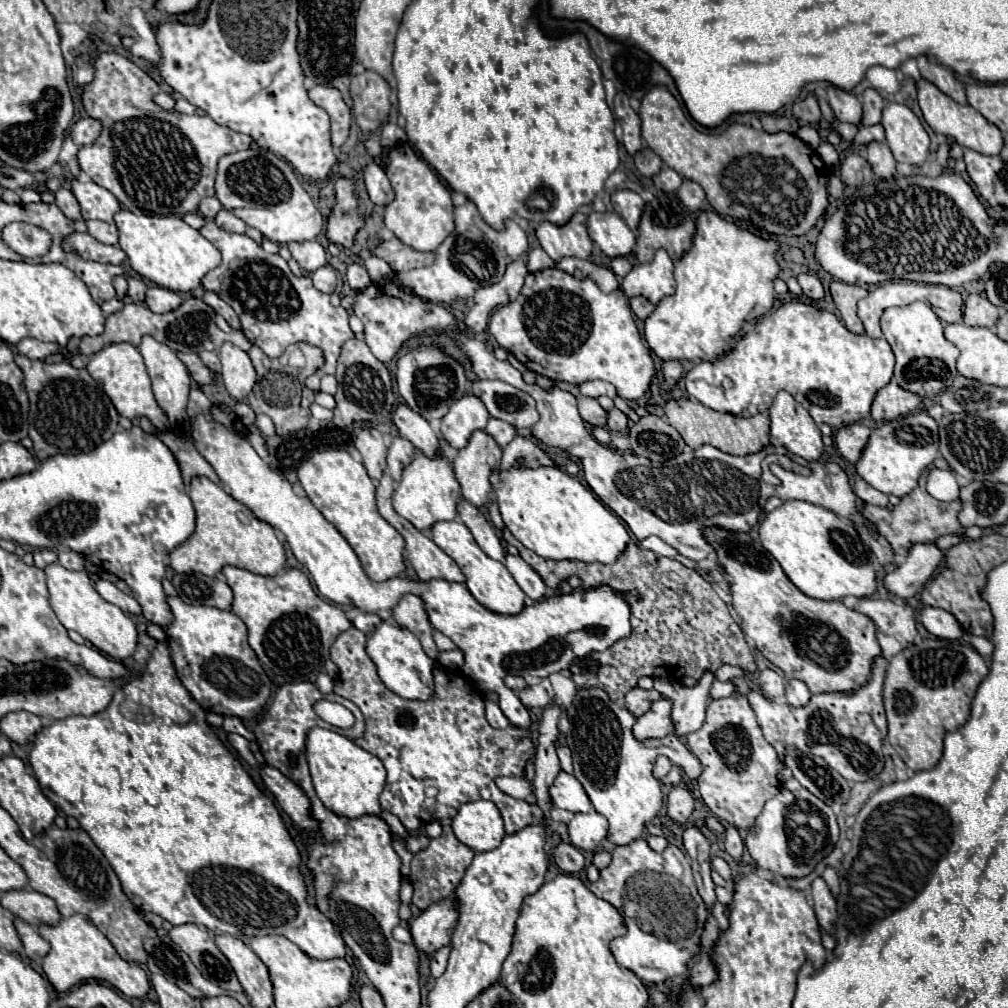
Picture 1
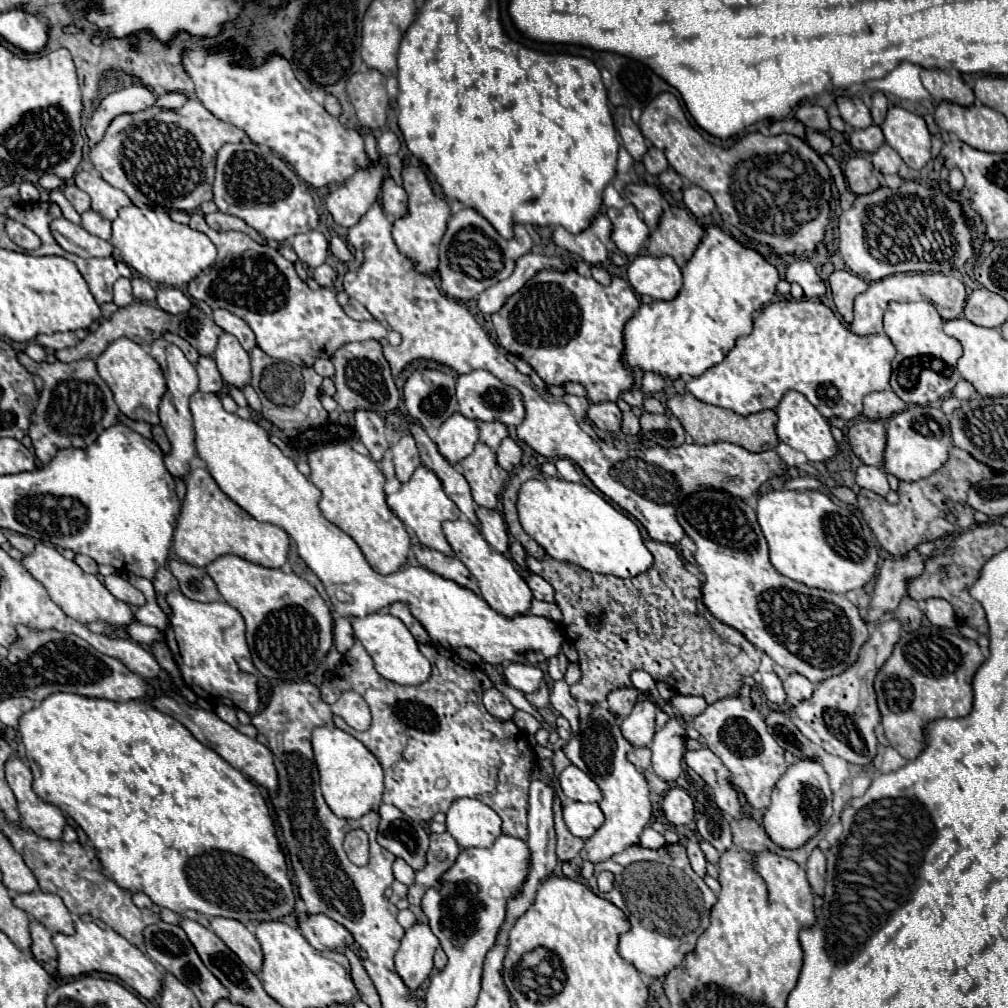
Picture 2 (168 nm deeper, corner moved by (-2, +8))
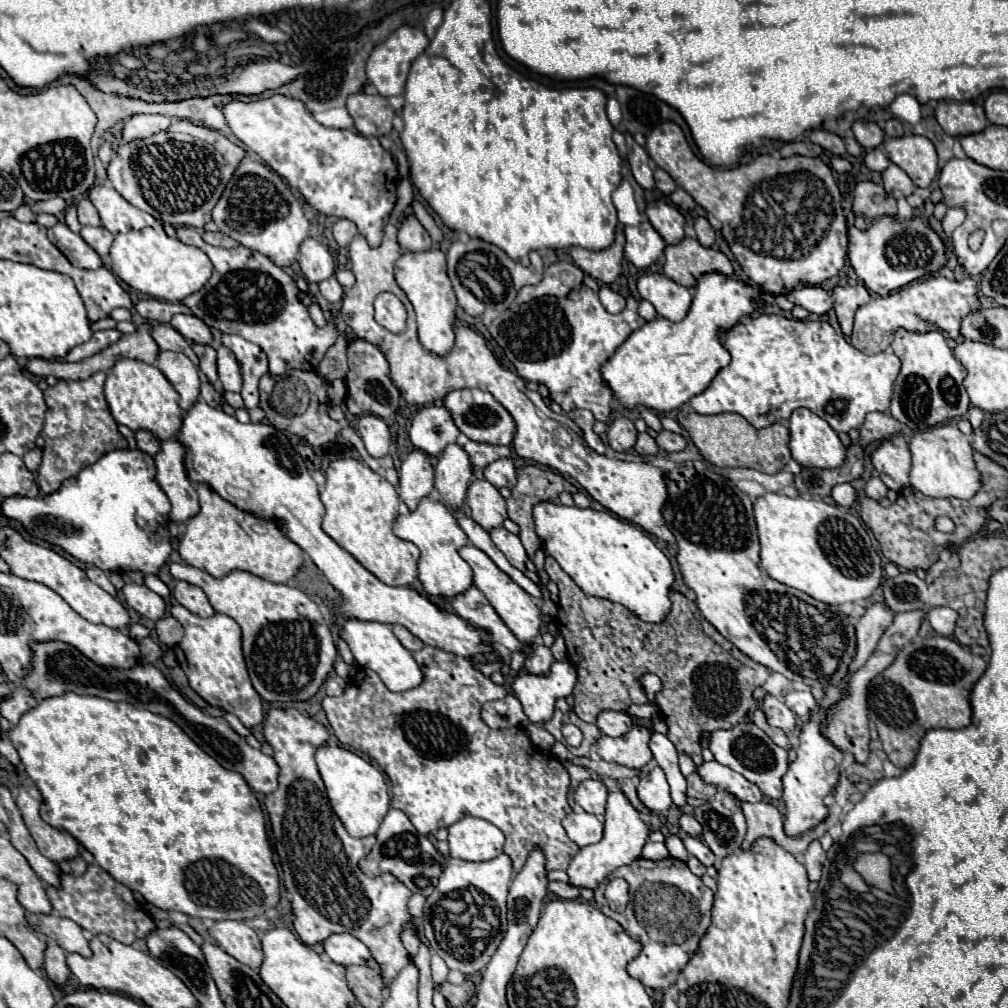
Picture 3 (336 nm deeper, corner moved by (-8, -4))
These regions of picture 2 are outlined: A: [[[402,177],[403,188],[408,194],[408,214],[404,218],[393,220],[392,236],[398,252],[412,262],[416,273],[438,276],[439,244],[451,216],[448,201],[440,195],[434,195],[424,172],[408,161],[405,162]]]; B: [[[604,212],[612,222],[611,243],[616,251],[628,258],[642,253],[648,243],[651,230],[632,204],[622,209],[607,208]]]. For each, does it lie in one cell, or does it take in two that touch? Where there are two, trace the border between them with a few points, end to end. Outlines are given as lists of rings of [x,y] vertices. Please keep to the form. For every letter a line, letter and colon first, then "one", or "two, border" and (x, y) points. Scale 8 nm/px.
A: one
B: one

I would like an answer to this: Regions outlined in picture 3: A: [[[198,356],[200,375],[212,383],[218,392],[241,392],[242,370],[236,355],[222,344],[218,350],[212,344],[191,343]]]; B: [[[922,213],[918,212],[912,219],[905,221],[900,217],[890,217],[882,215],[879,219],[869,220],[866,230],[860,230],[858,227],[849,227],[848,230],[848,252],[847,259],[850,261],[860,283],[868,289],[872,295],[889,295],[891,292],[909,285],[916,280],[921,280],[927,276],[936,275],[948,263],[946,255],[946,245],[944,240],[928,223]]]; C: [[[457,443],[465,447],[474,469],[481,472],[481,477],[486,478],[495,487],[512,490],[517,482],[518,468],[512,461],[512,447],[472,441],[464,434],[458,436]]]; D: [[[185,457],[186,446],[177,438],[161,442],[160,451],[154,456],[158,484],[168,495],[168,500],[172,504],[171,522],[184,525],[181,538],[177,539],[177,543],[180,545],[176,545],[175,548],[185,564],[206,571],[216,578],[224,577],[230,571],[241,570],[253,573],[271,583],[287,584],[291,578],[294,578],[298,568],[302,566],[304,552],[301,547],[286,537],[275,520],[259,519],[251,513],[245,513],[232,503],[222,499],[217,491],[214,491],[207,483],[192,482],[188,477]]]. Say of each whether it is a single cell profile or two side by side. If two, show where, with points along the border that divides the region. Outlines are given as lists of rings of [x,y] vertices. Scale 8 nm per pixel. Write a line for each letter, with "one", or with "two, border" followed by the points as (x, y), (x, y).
A: two, border (217, 351), (216, 371), (223, 390)
B: one
C: two, border (511, 456), (499, 458), (480, 471)
D: two, border (196, 484), (199, 508), (183, 524)

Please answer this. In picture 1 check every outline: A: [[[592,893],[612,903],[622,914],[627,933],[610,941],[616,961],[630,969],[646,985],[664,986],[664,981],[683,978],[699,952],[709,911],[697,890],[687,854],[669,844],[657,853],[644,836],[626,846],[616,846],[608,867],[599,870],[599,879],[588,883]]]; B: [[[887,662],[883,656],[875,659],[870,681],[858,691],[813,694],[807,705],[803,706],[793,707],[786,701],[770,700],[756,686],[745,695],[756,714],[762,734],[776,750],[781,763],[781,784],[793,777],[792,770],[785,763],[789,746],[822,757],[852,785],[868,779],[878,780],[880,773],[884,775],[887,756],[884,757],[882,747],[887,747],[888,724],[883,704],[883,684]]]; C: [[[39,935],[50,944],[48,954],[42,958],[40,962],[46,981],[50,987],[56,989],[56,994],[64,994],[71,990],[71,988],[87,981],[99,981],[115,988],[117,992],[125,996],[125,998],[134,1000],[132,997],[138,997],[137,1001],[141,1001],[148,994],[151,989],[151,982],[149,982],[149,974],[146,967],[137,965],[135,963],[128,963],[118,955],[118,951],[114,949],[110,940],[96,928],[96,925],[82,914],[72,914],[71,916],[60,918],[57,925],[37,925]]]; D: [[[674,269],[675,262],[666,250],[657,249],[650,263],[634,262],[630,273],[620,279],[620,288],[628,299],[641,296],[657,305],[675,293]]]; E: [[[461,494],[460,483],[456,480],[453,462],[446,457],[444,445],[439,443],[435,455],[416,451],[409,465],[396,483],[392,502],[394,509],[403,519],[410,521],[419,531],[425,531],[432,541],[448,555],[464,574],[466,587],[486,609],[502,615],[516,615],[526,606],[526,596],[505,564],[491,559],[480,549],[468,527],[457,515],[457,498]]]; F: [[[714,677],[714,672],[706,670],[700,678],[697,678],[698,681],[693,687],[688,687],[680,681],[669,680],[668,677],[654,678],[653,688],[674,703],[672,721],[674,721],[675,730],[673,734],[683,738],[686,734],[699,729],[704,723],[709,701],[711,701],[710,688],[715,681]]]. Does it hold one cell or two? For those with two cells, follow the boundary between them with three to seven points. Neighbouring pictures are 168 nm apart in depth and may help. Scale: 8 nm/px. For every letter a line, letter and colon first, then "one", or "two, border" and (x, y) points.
A: one
B: one
C: one
D: one
E: two, border (458, 518), (438, 520), (428, 532)
F: one

